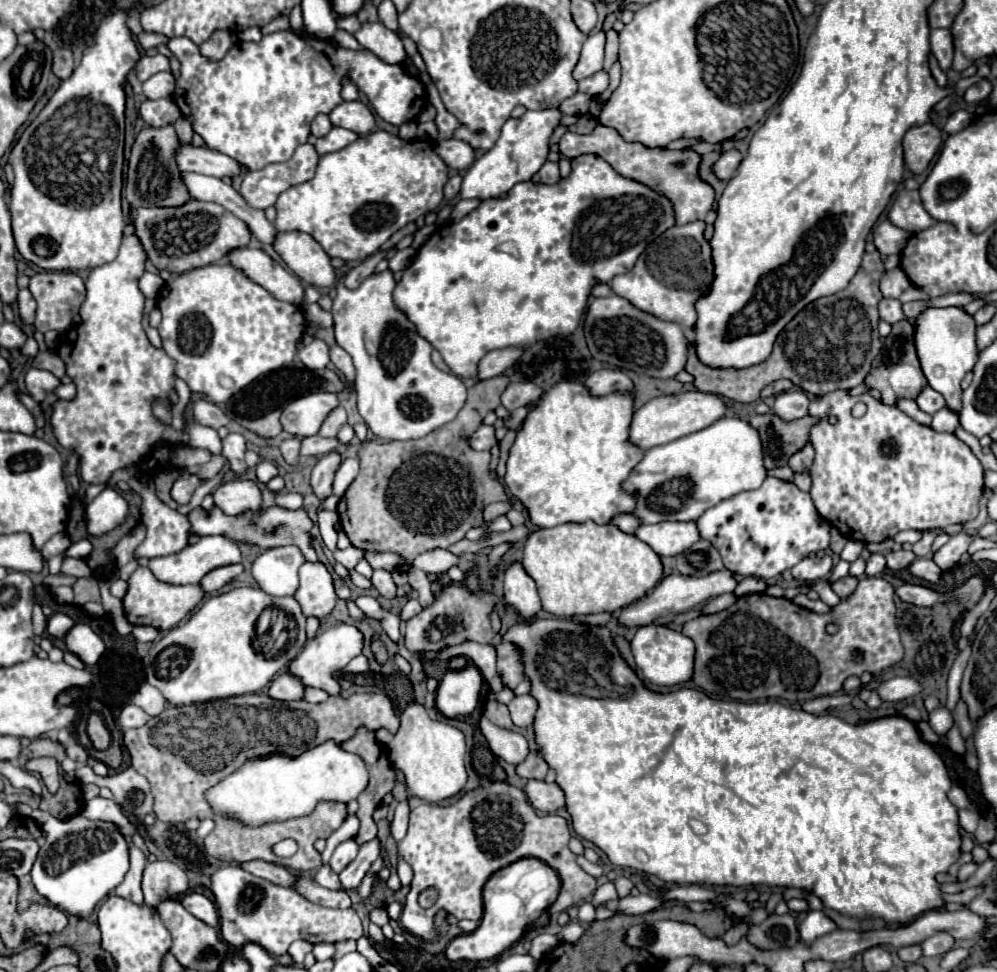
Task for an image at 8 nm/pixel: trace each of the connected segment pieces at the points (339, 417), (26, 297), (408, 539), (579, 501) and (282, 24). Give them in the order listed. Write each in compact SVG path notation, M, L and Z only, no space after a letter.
M338 406L336 410L332 410L332 414L324 420L322 428L320 428L320 436L324 438L336 438L338 430L346 424L346 410L342 406Z
M24 288L18 292L18 310L20 316L24 320L24 324L32 324L34 322L34 312L36 312L36 300L32 298L30 290Z
M496 376L484 382L478 382L468 390L468 400L464 408L458 412L458 416L444 424L442 428L430 432L428 436L420 440L408 440L408 442L376 442L366 440L362 442L362 448L358 450L360 460L360 474L348 488L348 492L342 496L338 504L338 516L342 530L350 538L352 546L362 550L374 550L374 552L396 552L404 558L404 562L398 566L402 572L408 572L412 566L412 560L432 548L448 548L464 538L464 534L482 524L482 510L484 506L492 502L506 500L504 486L490 476L490 452L478 452L472 450L468 444L468 438L478 430L484 416L490 410L496 410L500 406L500 394L506 390L508 378Z
M560 382L560 384L552 386L550 390L552 390L552 396L546 396L546 398L538 400L538 406L528 414L522 430L516 436L516 442L514 442L512 450L510 450L510 458L508 458L508 464L506 464L506 476L504 476L504 480L506 480L506 486L510 488L512 496L516 496L528 508L532 522L536 526L540 526L540 528L552 528L552 526L566 524L566 522L586 522L586 520L592 520L596 524L608 524L610 518L614 518L616 514L622 514L622 512L632 514L632 510L636 506L636 496L626 494L620 488L620 484L624 482L624 478L628 478L628 474L632 472L632 468L644 456L644 450L640 450L638 446L632 446L628 442L628 426L630 426L630 420L632 420L632 394L624 392L624 394L608 394L608 396L594 398L594 396L588 394L588 390L582 384L576 384L576 382Z
M282 14L278 18L274 18L272 22L268 22L264 28L262 28L262 34L270 34L270 32L282 32L282 30L288 30L288 32L294 32L292 26L290 26L290 16L288 14Z

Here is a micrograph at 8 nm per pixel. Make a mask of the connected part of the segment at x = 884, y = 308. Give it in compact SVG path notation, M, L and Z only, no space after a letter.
M884 298L880 302L880 318L888 324L896 324L900 320L904 320L904 314L902 314L902 304L900 300L892 300L892 298Z

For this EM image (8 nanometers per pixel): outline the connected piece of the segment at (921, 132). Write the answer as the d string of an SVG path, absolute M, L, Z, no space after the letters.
M934 124L910 128L904 134L904 162L912 174L922 174L942 144L940 130Z

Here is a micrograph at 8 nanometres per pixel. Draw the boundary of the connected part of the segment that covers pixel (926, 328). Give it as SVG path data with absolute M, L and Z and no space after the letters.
M928 308L920 318L916 318L916 352L926 374L928 384L940 392L946 406L960 414L962 408L962 388L960 382L976 364L976 322L962 308Z

